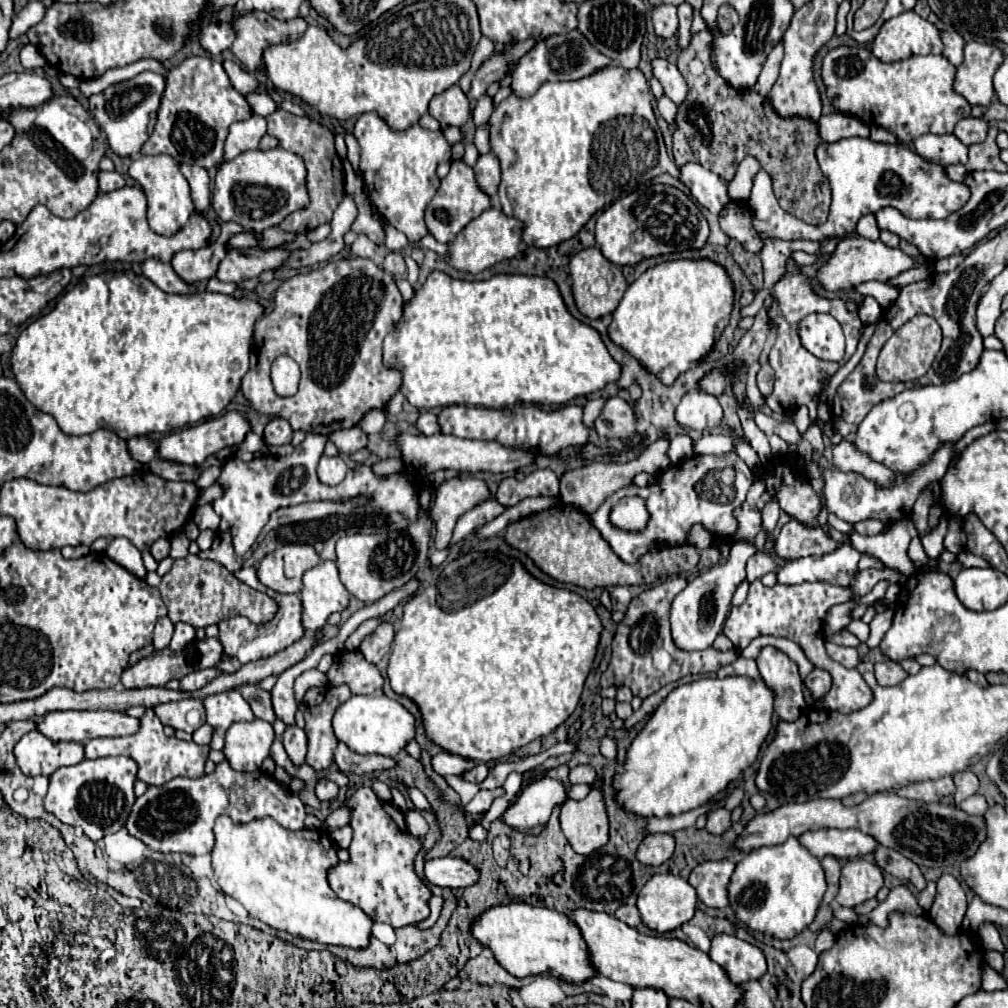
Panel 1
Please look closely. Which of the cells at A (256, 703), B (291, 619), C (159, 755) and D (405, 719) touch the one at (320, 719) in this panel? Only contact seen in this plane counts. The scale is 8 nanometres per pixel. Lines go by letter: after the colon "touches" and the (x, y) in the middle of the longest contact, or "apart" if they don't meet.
A: apart
B: apart
C: apart
D: touches (332, 718)

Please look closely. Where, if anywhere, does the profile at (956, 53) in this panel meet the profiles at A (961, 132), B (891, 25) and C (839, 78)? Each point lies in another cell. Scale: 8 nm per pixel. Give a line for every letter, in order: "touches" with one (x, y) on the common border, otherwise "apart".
A: apart
B: touches (942, 42)
C: touches (948, 60)

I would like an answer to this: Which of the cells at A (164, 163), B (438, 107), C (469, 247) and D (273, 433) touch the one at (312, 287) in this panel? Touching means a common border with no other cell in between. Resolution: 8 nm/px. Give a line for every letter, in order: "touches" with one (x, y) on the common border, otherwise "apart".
A: apart
B: apart
C: apart
D: touches (284, 419)

